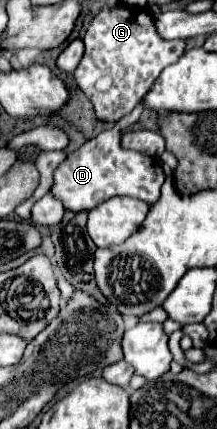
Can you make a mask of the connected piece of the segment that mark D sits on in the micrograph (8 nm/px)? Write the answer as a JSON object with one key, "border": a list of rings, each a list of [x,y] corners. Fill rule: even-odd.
{"border":[[[120,128],[100,132],[84,142],[78,150],[70,152],[66,160],[54,172],[54,184],[50,194],[62,200],[70,212],[92,210],[112,196],[130,196],[148,204],[158,202],[160,188],[164,184],[164,172],[156,156],[146,156],[120,146]]]}

